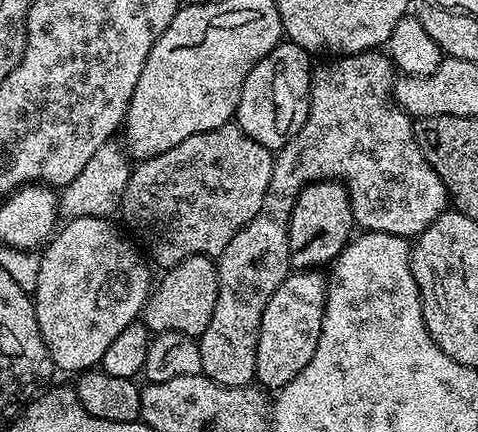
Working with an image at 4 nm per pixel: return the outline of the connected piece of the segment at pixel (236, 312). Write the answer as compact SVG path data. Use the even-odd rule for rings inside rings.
M382 50L362 51L356 55L341 55L323 63L311 73L311 104L307 119L301 129L280 151L274 152L273 177L269 177L269 189L265 189L265 201L257 209L257 217L249 221L225 245L217 257L219 268L219 292L213 317L209 325L198 336L203 374L220 383L222 387L246 387L255 379L257 365L257 337L261 329L261 317L269 297L277 293L281 281L285 281L292 270L289 253L289 221L293 205L310 183L338 181L347 188L347 196L353 209L356 224L363 231L393 233L405 240L417 237L449 207L449 196L441 177L425 161L425 153L415 140L415 129L411 116L395 102L395 80L397 68L390 55Z

